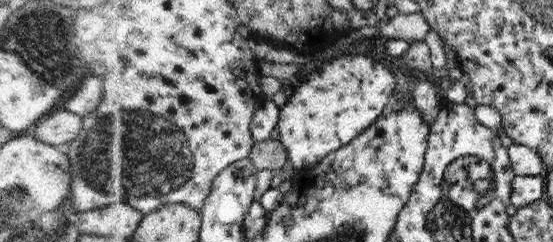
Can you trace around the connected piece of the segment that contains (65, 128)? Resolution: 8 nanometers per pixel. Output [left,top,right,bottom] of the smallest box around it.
[33,110,82,146]

